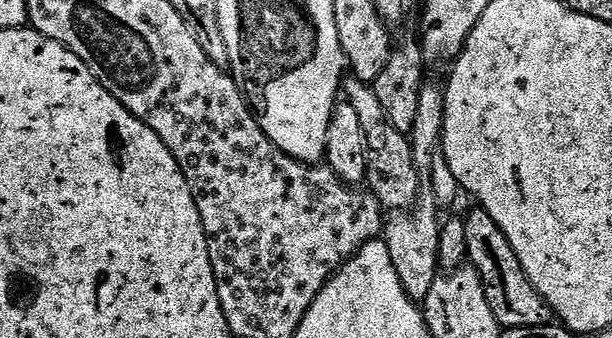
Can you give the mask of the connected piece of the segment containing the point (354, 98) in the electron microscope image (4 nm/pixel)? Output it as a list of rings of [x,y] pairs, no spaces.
[[[347,79],[344,84],[345,103],[351,104],[360,117],[360,127],[364,130],[364,139],[368,142],[368,170],[365,183],[369,191],[374,193],[383,209],[394,214],[401,214],[414,207],[424,188],[424,180],[414,161],[410,137],[407,133],[396,130],[392,122],[388,122],[388,114],[384,114],[384,106],[380,106],[380,98],[376,98],[373,87],[363,80]]]

